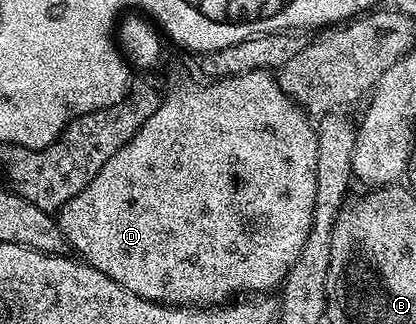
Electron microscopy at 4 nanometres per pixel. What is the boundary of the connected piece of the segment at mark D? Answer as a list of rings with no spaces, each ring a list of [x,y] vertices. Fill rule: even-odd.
[[[254,71],[238,77],[213,79],[208,83],[201,83],[198,89],[166,96],[155,115],[151,115],[151,119],[147,119],[147,123],[143,123],[143,127],[139,127],[135,136],[126,145],[119,147],[119,151],[115,151],[115,155],[111,155],[107,163],[103,163],[99,175],[95,175],[95,179],[91,179],[91,183],[87,183],[87,187],[83,187],[79,195],[75,195],[75,199],[68,201],[59,210],[65,240],[80,260],[103,271],[103,275],[115,279],[119,287],[163,305],[216,307],[238,295],[272,294],[276,285],[276,289],[284,286],[286,277],[311,232],[312,212],[315,211],[318,130],[314,122],[309,121],[312,121],[310,114],[281,90],[280,80],[269,71]]]

